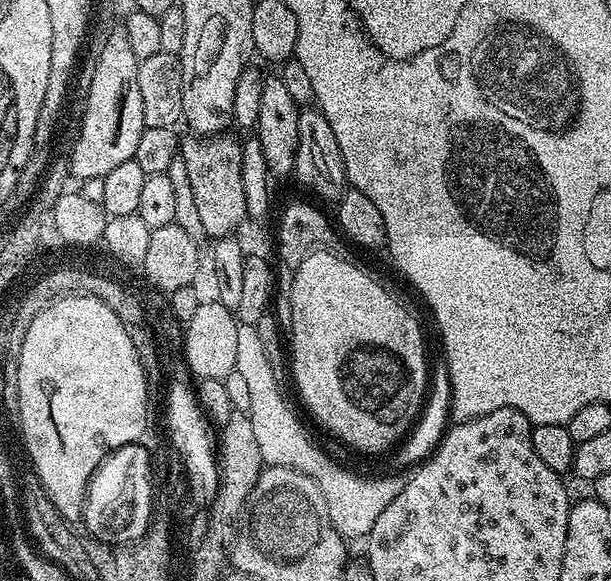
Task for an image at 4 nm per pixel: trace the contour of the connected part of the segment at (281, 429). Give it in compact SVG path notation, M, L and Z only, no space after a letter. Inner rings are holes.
M239 323L237 329L237 361L235 370L241 373L245 385L249 388L249 409L247 414L253 421L253 433L257 437L257 446L261 449L264 464L273 467L291 467L295 471L305 473L321 489L327 506L327 516L337 533L344 540L362 540L373 529L377 517L405 489L406 478L399 473L383 475L380 479L366 479L363 475L354 475L343 467L338 467L313 440L307 436L305 428L299 424L297 416L291 412L289 404L283 400L279 392L277 368L269 365L265 357L264 345L260 340L255 325Z

